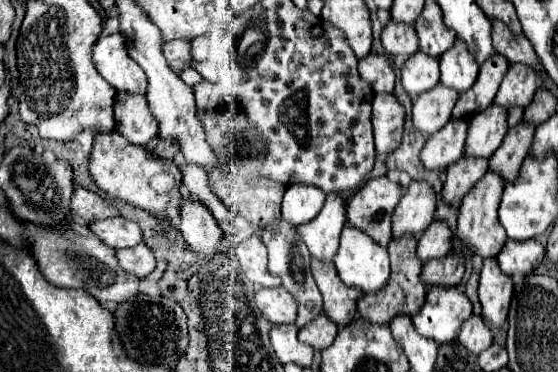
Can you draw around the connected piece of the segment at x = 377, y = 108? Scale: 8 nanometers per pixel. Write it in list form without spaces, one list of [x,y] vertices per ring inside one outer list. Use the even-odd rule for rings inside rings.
[[[395,93],[375,95],[373,99],[373,131],[375,131],[375,149],[379,157],[387,157],[401,143],[405,109],[397,101]]]

